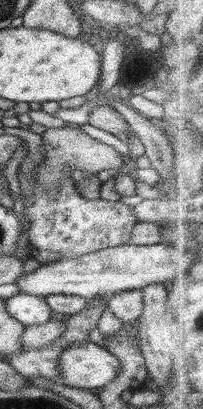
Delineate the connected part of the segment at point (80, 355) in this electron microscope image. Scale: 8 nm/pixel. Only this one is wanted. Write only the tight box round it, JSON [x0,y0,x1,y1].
[59,341,121,391]

